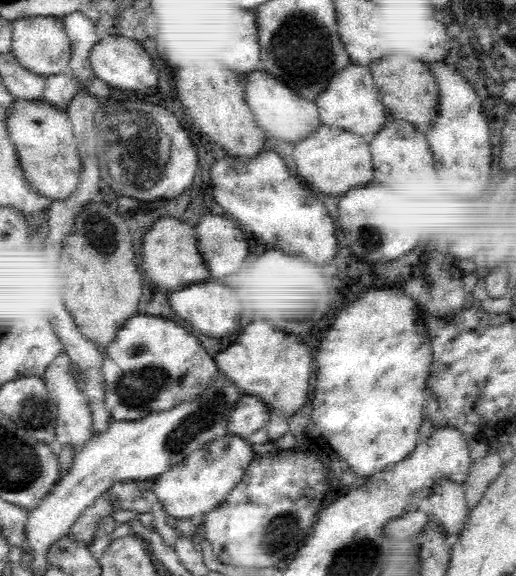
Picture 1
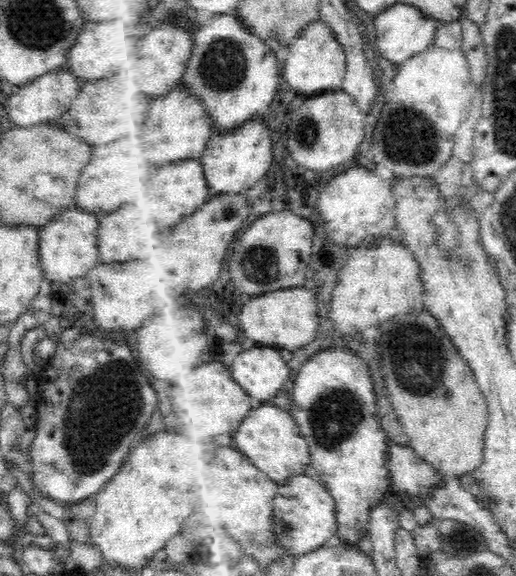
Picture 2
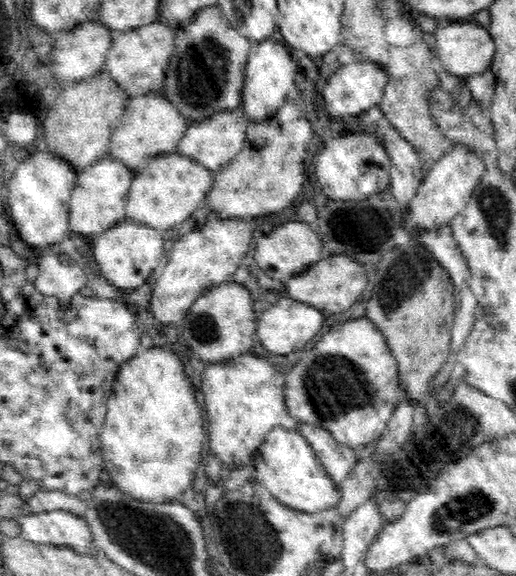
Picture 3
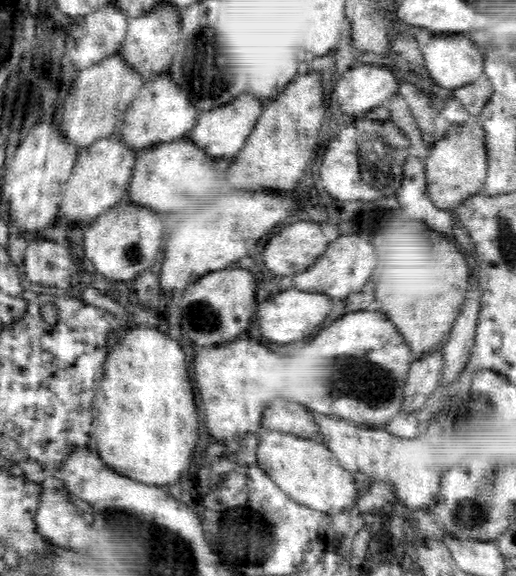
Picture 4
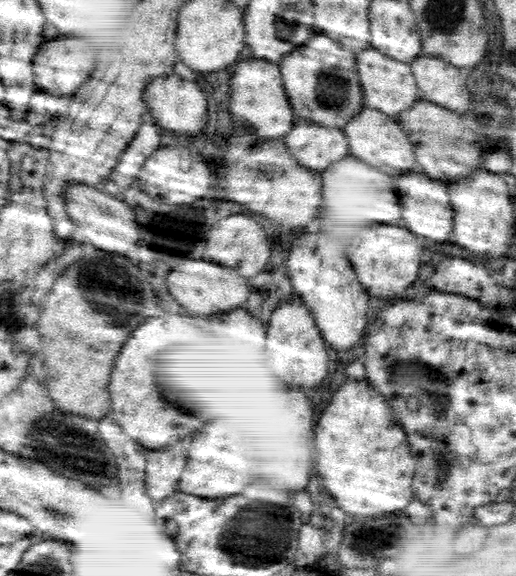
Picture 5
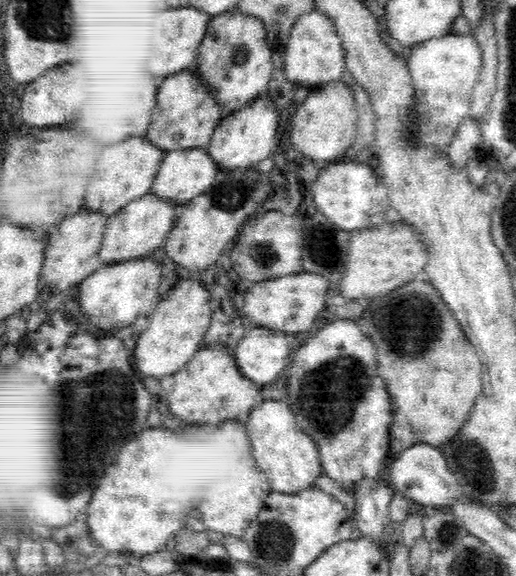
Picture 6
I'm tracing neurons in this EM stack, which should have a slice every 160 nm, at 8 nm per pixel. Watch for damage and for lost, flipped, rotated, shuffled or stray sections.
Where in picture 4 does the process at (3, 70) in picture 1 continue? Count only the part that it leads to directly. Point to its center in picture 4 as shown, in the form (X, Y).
(473, 97)

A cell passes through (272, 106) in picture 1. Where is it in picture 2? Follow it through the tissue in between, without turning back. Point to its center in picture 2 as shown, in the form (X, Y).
(176, 190)

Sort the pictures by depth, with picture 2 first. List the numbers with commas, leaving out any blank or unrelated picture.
2, 6, 5, 3, 4, 1

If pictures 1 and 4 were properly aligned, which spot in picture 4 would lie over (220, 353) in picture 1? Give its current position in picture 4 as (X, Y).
(287, 351)

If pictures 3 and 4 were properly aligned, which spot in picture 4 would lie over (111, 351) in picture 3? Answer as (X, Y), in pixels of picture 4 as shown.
(106, 352)

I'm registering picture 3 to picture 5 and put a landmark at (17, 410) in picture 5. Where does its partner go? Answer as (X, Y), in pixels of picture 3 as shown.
(482, 411)

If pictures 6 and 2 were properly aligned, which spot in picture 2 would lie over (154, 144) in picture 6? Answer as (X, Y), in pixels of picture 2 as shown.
(152, 146)

